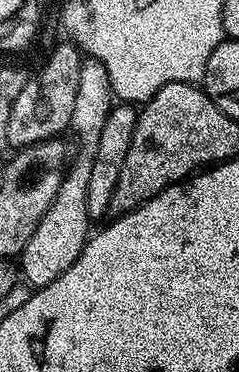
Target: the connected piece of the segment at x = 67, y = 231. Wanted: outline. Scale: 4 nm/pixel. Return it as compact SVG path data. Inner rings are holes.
M87 58L80 69L76 106L72 108L72 121L69 125L69 130L74 131L82 148L79 151L77 148L70 166L66 168L66 176L62 179L52 205L48 205L48 213L44 213L40 225L36 225L36 233L28 237L28 245L24 245L20 256L21 278L31 288L37 289L56 281L56 277L60 277L64 269L71 267L82 256L86 240L92 234L92 220L88 213L88 176L92 173L92 161L96 145L100 141L100 129L104 129L104 121L111 106L112 92L108 73L102 63Z

